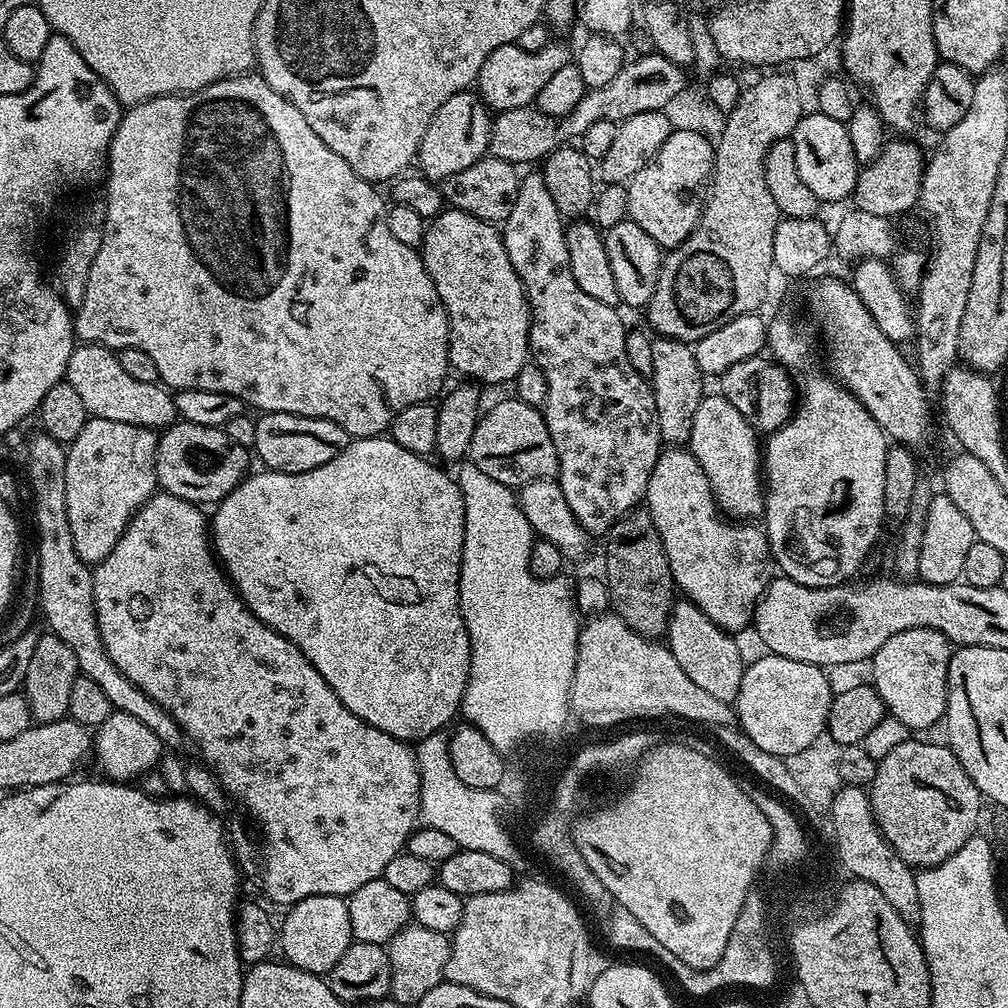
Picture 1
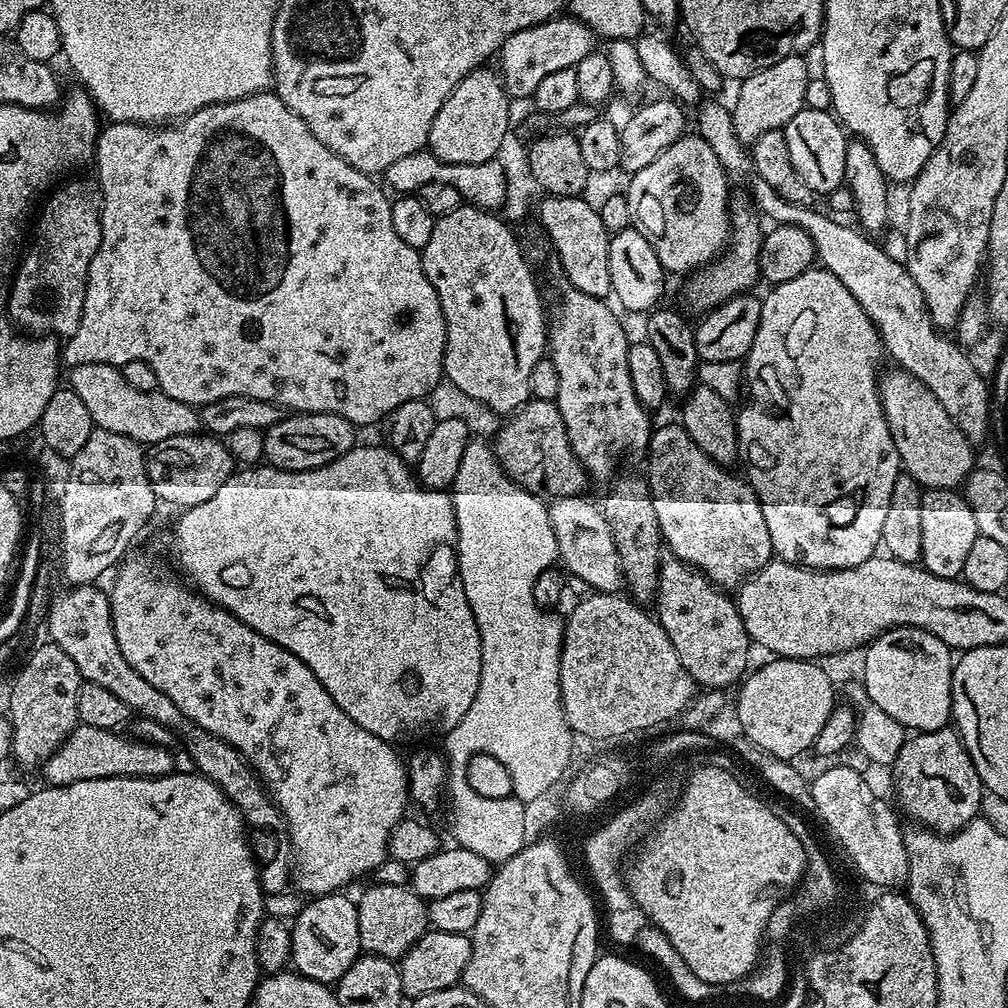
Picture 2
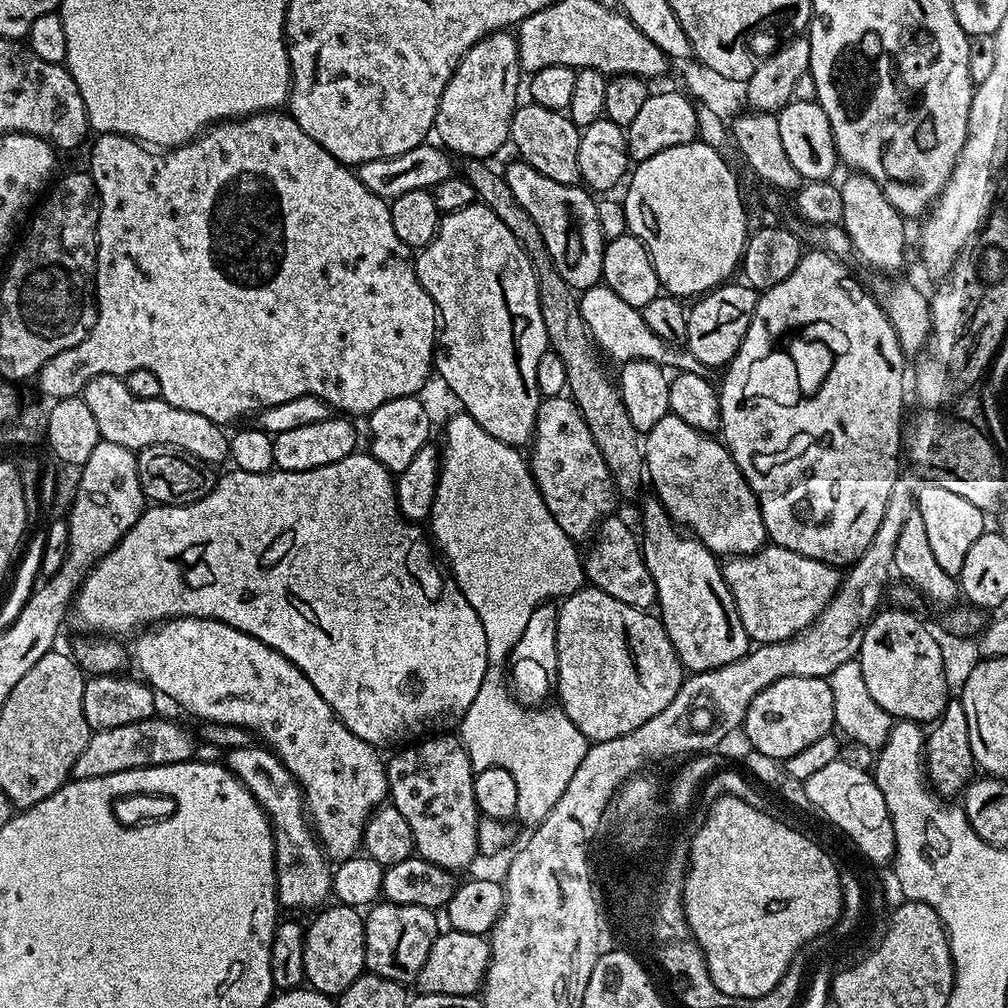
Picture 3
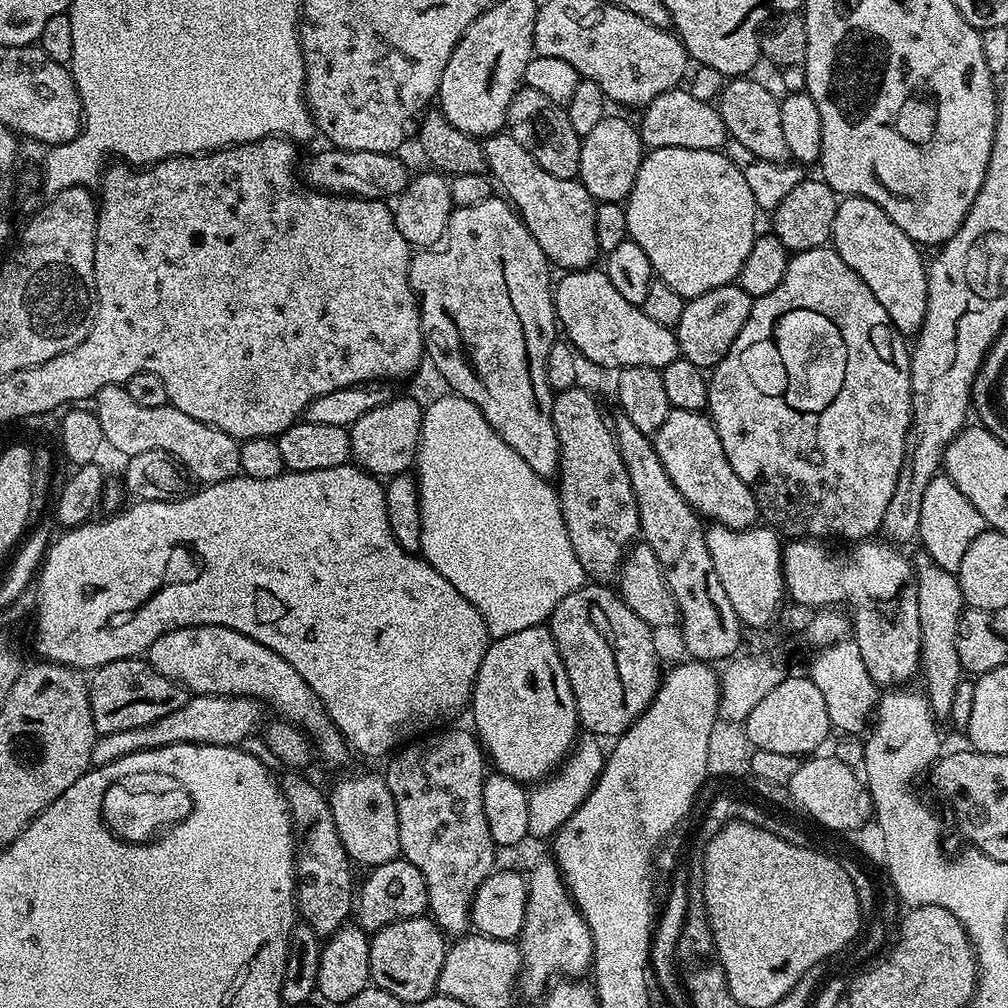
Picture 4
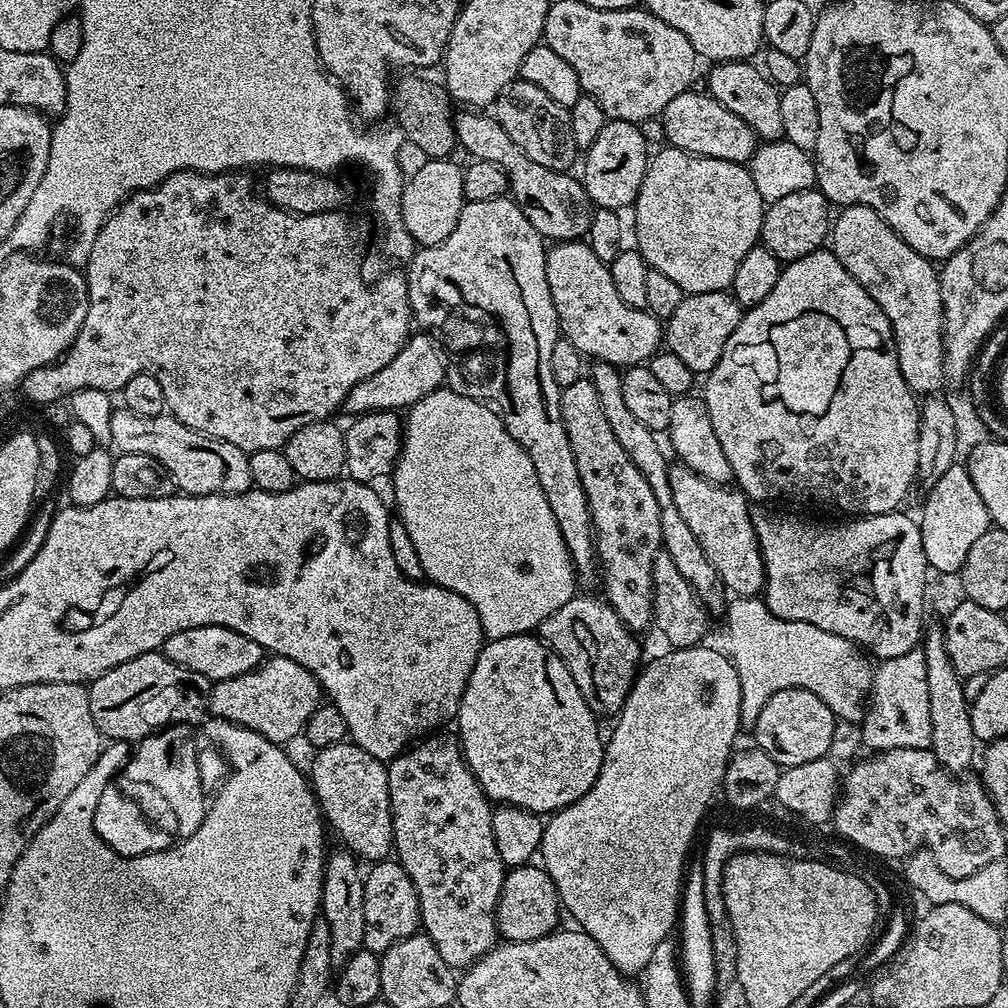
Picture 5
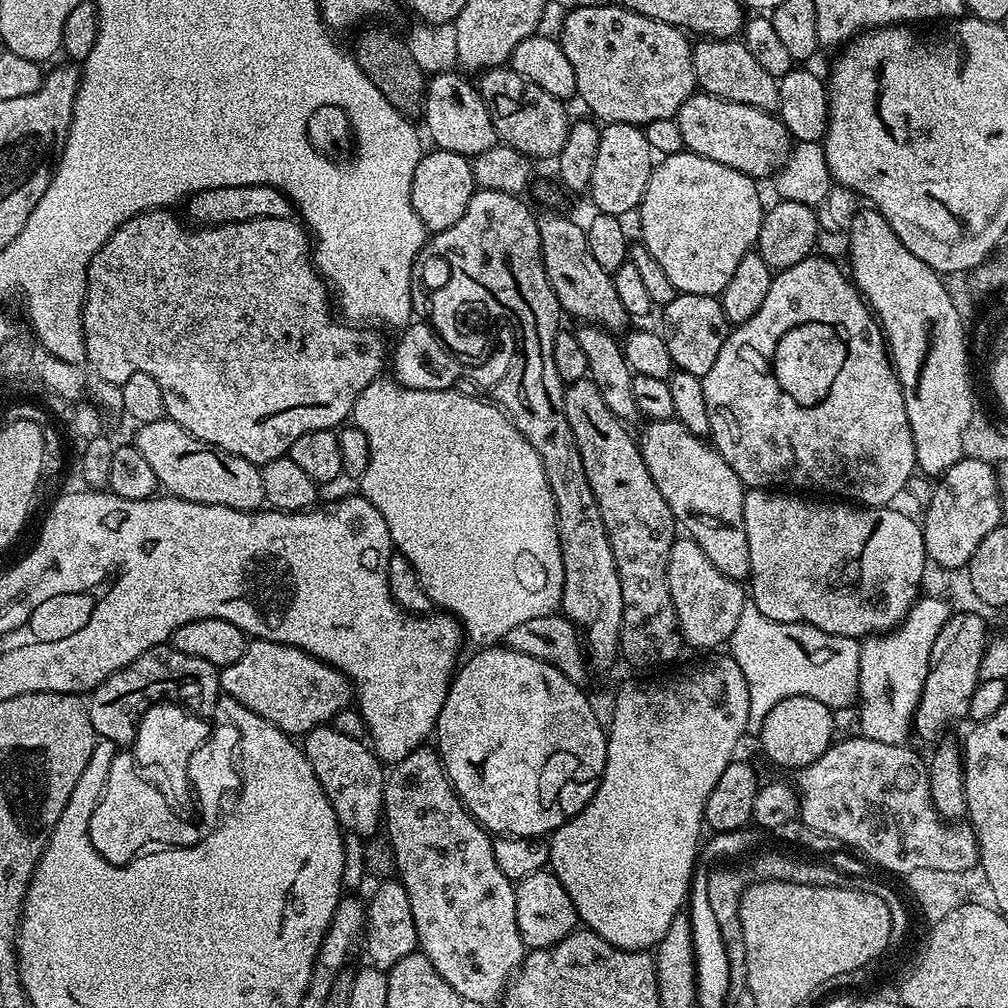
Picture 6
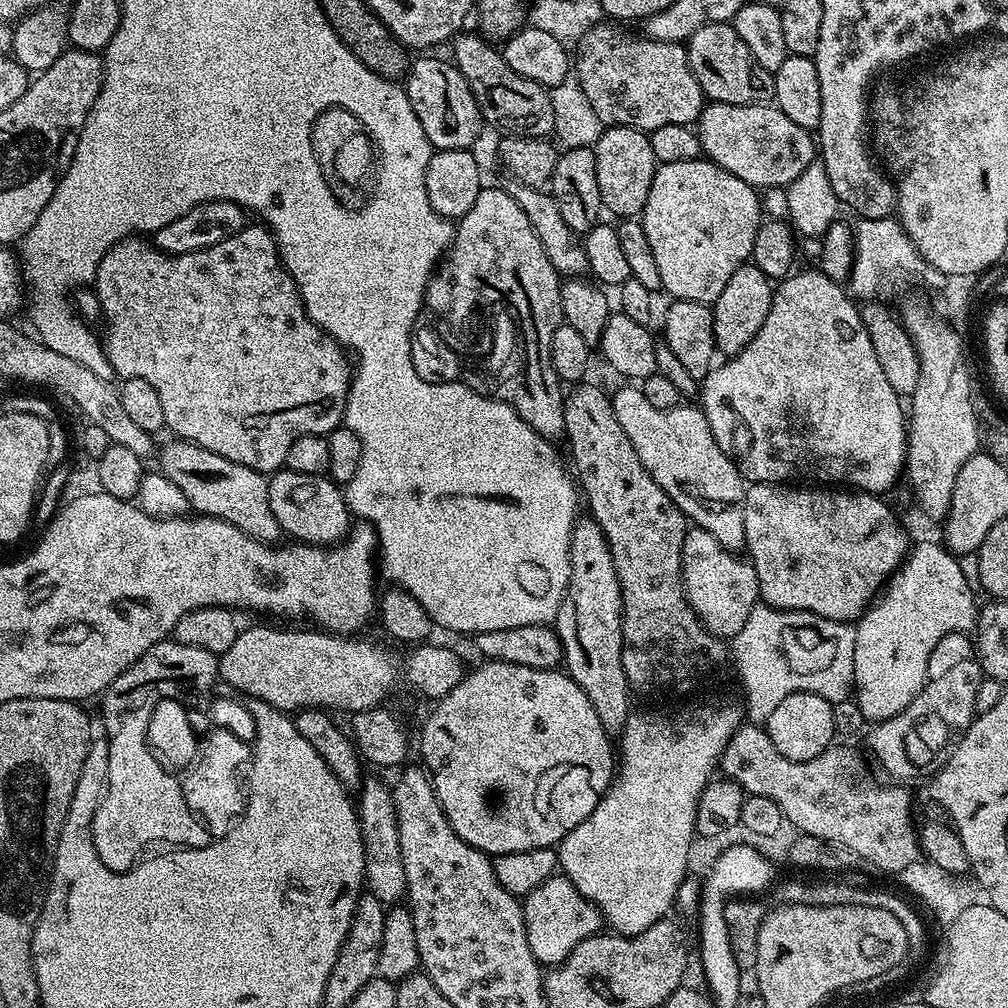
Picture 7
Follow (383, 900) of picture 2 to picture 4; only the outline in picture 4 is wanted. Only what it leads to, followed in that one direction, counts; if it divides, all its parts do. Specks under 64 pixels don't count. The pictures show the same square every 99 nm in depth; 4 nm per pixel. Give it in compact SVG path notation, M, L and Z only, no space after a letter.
M422 915L390 922L371 933L368 945L370 980L375 987L394 994L404 1006L415 1006L437 995L436 983L444 961L446 937L435 920Z

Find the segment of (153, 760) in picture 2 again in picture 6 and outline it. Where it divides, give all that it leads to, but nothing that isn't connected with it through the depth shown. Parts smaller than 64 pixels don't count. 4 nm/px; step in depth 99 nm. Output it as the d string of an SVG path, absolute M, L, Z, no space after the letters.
M249 639L242 658L220 669L220 691L229 701L254 710L266 722L293 738L327 725L354 700L347 676L300 648L269 640Z

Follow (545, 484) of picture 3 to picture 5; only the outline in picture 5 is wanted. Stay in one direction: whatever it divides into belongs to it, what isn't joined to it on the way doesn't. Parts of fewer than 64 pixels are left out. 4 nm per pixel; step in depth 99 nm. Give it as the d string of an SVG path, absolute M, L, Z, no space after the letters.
M582 378L574 382L574 386L563 388L560 409L566 434L570 438L570 450L574 450L574 458L578 462L578 478L582 478L582 490L586 490L588 495L592 531L596 538L596 559L602 569L602 584L604 580L603 599L633 634L640 634L647 624L649 627L653 623L652 560L662 548L662 522L658 500L654 498L654 492L650 490L634 462L630 462L626 450L622 450L618 438L614 438L614 430L610 430L610 425L606 423L602 406L598 402L598 390L594 390L591 379Z

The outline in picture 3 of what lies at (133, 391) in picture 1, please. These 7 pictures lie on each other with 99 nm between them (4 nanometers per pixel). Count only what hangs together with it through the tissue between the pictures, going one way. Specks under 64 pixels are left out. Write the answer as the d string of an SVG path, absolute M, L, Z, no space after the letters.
M119 376L94 378L85 386L82 397L98 422L101 440L118 442L118 446L133 450L169 444L203 460L209 466L217 466L228 460L229 433L221 425L210 418L202 418L202 414L194 414L194 410L178 410L178 406L170 406L170 402L163 398L134 398Z

